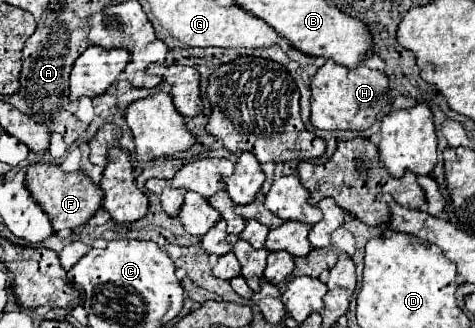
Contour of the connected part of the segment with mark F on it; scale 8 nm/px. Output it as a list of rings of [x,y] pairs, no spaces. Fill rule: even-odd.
[[[45,163],[29,165],[25,175],[25,185],[33,195],[33,199],[49,215],[55,231],[73,229],[77,225],[87,223],[87,219],[101,207],[101,201],[103,201],[99,187],[85,173],[81,171],[65,173],[59,165],[45,165]]]

